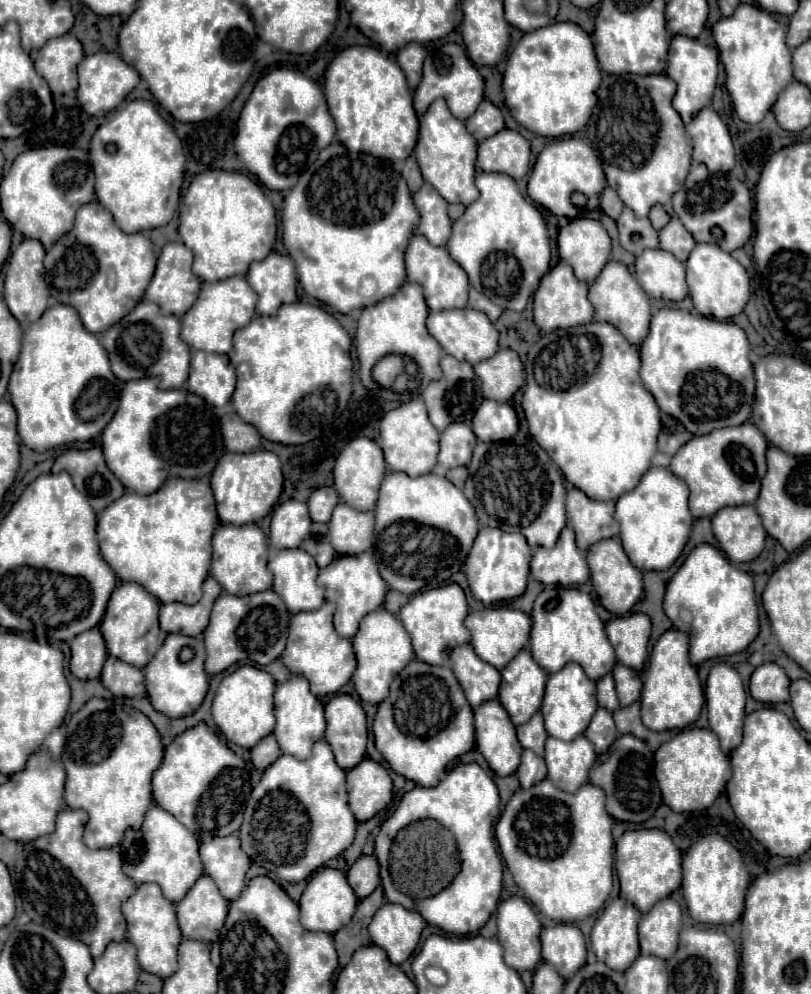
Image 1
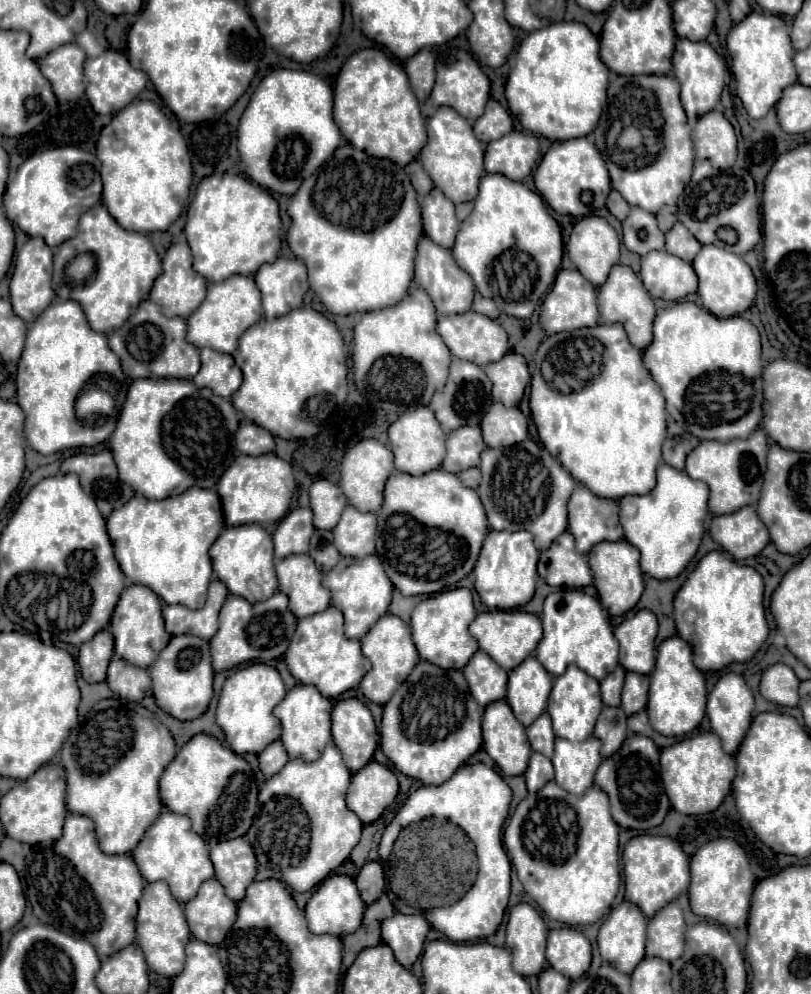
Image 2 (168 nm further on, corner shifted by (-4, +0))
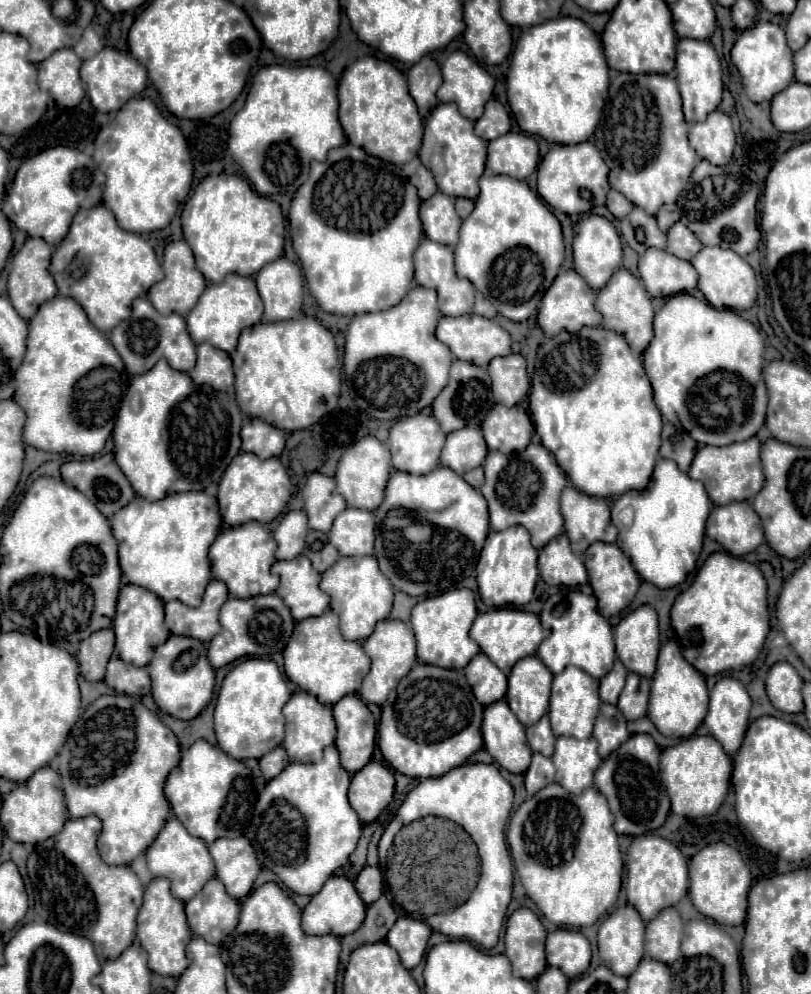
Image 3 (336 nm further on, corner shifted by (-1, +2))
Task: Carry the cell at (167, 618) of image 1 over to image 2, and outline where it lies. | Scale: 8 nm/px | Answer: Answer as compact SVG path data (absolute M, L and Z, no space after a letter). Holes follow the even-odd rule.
M214 580L208 590L208 600L204 608L190 610L186 606L164 606L166 632L176 634L192 634L204 640L210 640L218 630L218 612L222 602L226 600L228 590L220 580Z

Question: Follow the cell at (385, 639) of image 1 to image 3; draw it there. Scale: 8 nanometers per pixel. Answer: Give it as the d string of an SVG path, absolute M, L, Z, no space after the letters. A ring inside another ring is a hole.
M383 620L375 626L375 632L363 642L363 650L371 658L371 672L365 676L363 686L359 690L361 698L369 704L385 704L389 692L399 684L403 676L417 664L417 654L415 654L415 636L411 628L401 622L401 620Z

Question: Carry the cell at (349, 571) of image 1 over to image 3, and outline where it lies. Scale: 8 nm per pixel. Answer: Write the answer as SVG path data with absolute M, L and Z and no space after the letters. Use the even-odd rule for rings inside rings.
M375 556L339 558L321 578L323 592L331 598L331 610L339 616L339 630L347 640L363 642L379 620L387 620L393 606L393 586L379 570Z

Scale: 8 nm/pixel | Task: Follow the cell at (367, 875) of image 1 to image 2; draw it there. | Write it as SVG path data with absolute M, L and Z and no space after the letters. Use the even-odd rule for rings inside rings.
M366 862L356 876L356 886L366 904L372 904L384 892L384 870L380 862Z

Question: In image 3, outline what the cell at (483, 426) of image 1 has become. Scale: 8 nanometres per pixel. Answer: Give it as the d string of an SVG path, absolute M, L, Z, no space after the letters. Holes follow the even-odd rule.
M497 404L483 420L481 428L483 428L483 436L487 440L489 450L499 450L499 452L523 452L523 448L527 448L533 436L533 422L527 416L527 412L519 406L507 408L507 406Z

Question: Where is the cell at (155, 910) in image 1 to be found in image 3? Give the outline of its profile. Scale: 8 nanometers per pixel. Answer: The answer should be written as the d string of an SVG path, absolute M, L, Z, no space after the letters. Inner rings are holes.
M153 878L145 888L145 902L137 914L137 938L149 954L149 968L161 976L181 976L187 968L185 946L191 940L191 928L185 916L185 904L169 890L169 880Z

